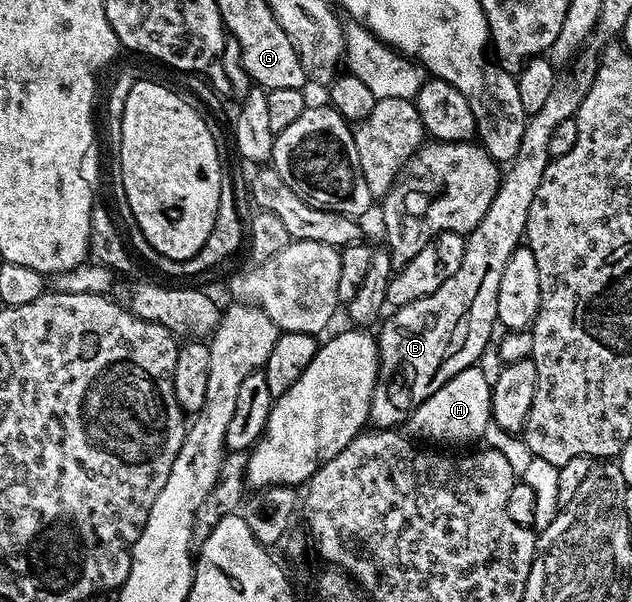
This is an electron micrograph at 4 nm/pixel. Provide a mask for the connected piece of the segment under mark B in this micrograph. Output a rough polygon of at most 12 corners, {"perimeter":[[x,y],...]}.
{"perimeter":[[586,47],[526,120],[517,160],[439,291],[380,322],[369,412],[408,422],[465,347],[483,273],[507,267],[551,160],[597,74]]}

